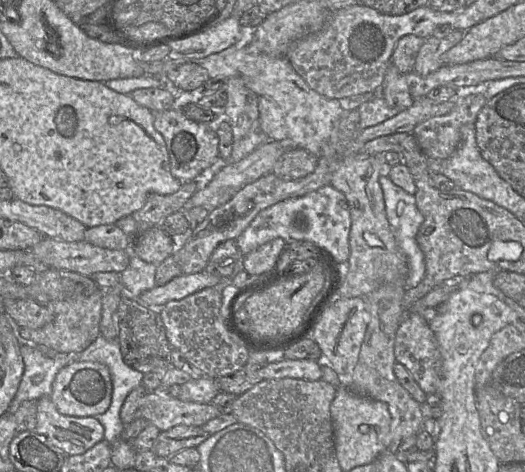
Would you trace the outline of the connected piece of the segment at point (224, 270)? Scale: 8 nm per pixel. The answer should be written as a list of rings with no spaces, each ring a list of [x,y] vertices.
[[[236,239],[225,240],[213,250],[204,271],[232,280],[243,269],[243,257]]]

